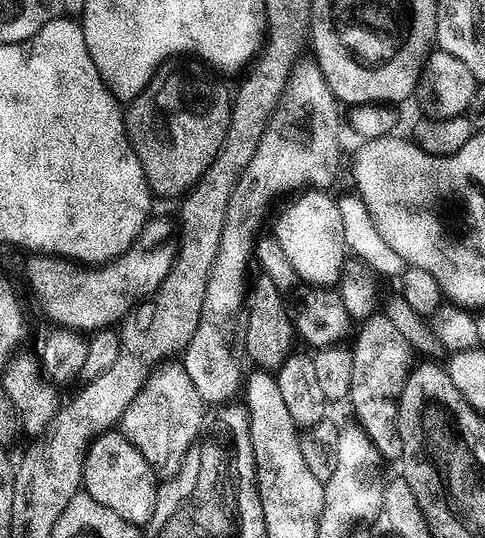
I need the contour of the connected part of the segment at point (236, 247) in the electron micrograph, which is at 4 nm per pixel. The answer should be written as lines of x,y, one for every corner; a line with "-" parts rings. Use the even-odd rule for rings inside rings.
306,55
290,66
279,101
263,126
252,158
235,180
221,231
221,243
205,283
204,302
193,339
181,354
181,363
197,387
204,403
223,403
241,389
239,361
235,358
237,330
249,292
247,268
253,265
259,228
267,217
267,208
278,197
298,194
312,189
330,190
339,173
339,109
325,75
314,56
-
300,59
300,61
299,61
-
286,193
291,193
287,194
-
235,328
236,333
235,333

